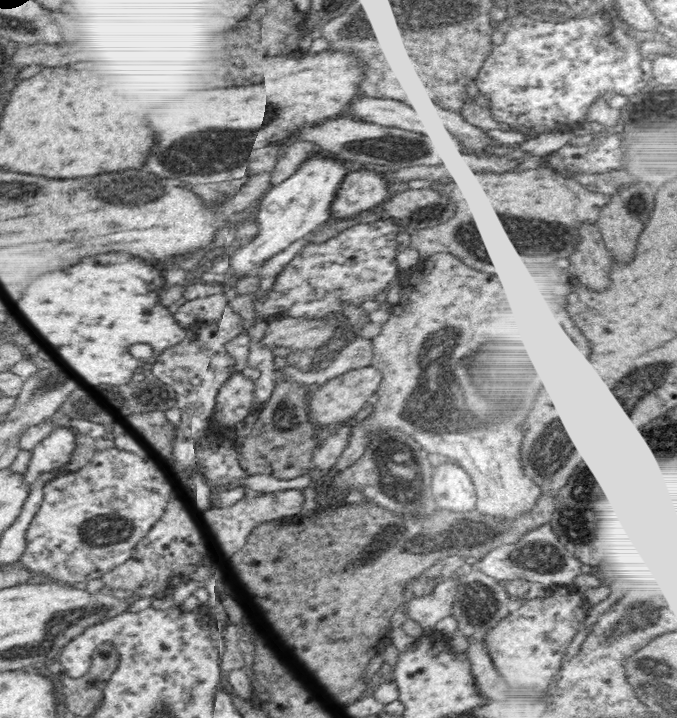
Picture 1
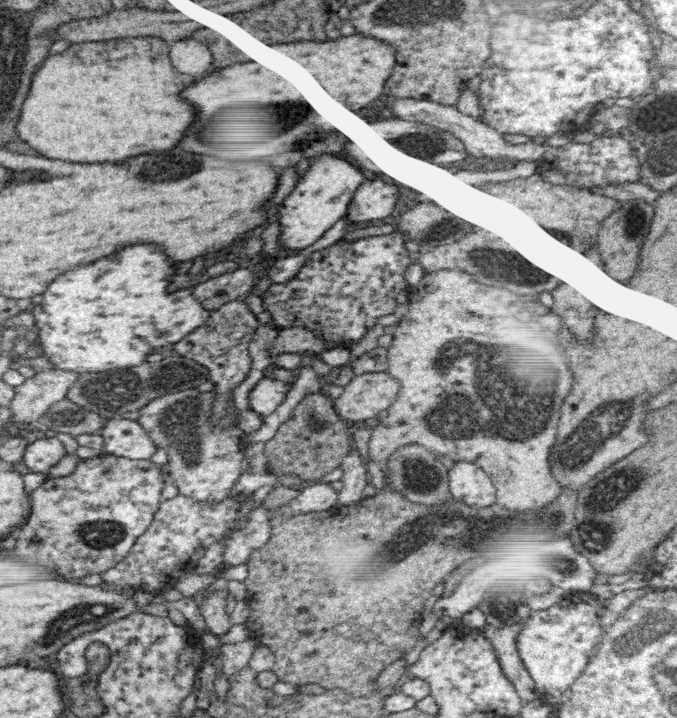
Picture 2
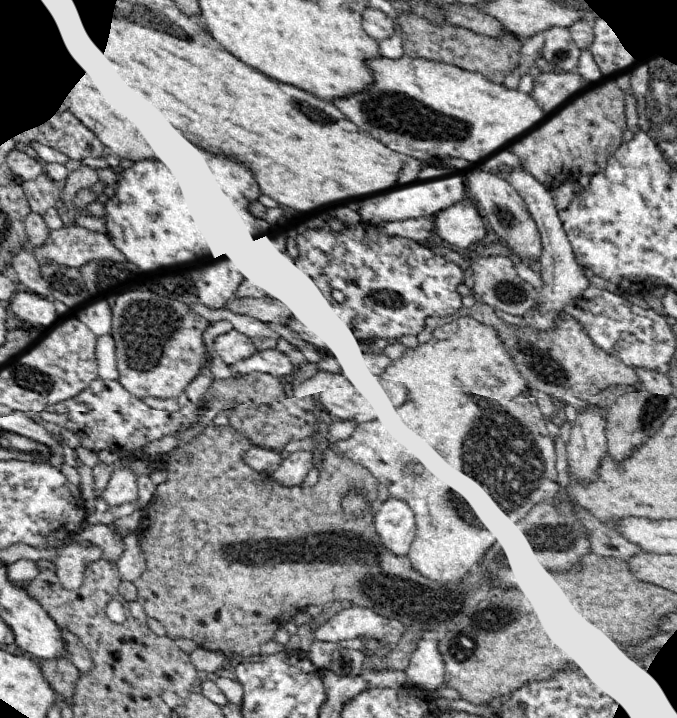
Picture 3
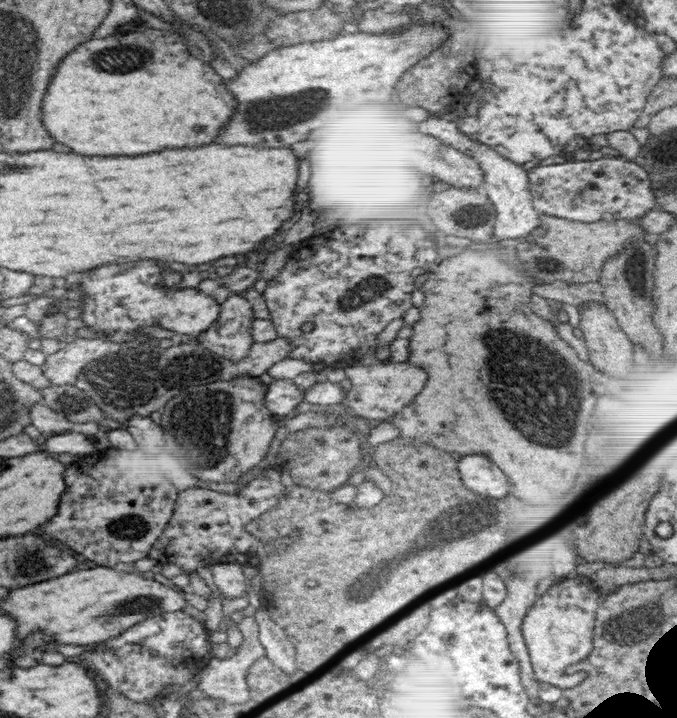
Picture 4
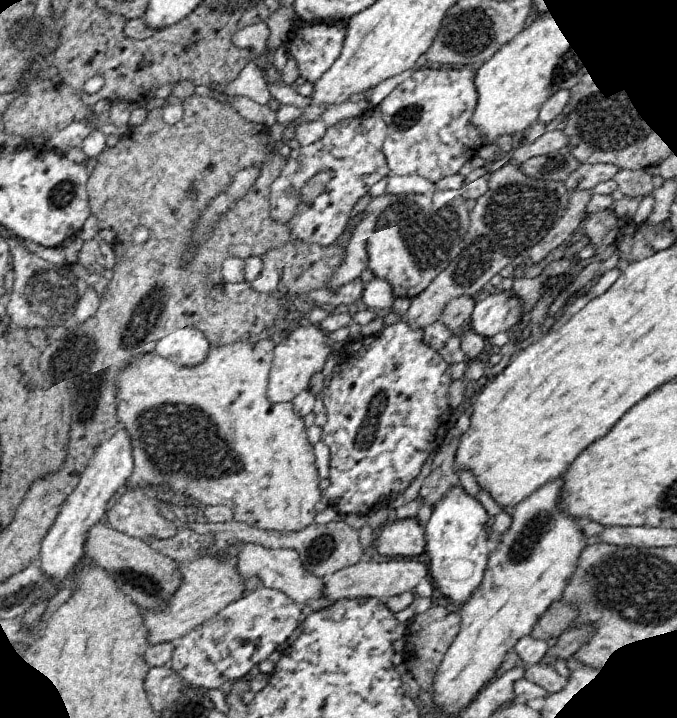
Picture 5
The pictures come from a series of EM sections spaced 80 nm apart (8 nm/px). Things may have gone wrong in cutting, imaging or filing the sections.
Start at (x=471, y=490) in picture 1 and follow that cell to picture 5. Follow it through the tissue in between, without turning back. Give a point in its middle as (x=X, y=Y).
(x=184, y=345)

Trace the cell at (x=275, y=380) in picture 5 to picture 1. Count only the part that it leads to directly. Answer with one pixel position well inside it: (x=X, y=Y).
(x=339, y=400)

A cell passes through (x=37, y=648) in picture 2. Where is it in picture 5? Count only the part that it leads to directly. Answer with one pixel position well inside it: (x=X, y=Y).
(x=384, y=39)

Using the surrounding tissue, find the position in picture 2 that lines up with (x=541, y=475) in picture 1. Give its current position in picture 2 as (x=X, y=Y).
(x=561, y=481)

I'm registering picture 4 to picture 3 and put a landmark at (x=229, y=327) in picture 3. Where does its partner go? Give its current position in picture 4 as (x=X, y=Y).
(x=266, y=381)

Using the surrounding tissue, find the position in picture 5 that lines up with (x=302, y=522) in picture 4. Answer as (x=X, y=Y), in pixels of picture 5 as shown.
(x=279, y=215)

